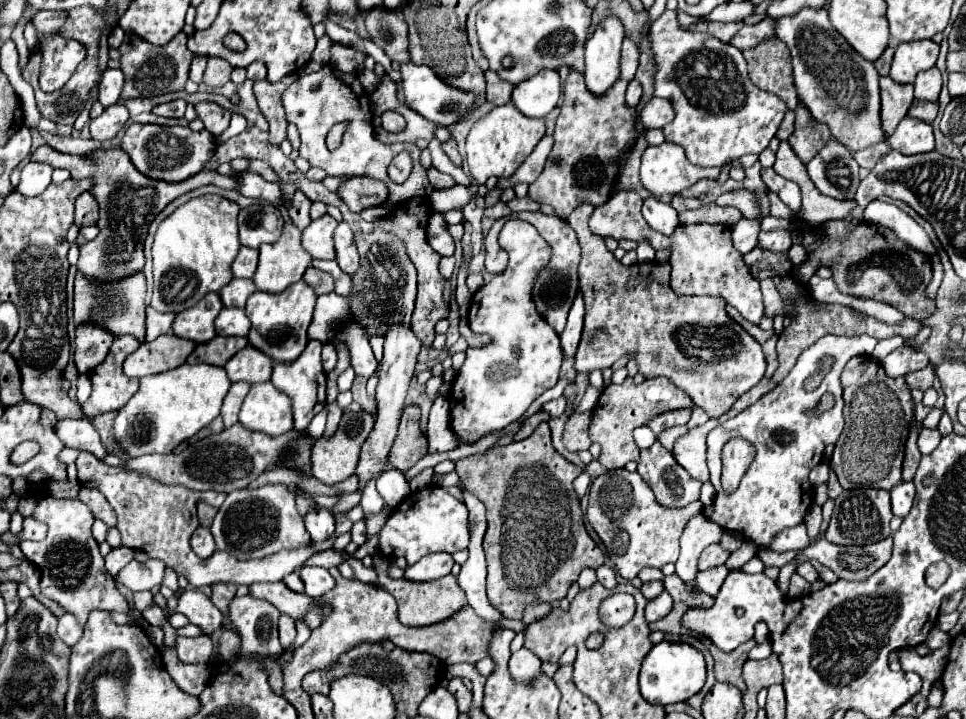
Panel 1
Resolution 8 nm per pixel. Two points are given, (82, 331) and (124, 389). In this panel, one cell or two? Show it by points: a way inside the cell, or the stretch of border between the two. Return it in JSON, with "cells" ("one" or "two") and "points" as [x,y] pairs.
{"cells":"two","points":[[88,375],[107,357],[111,344],[114,342],[114,337]]}

